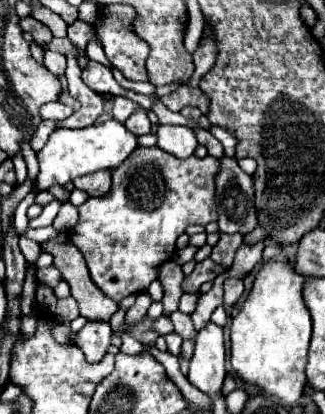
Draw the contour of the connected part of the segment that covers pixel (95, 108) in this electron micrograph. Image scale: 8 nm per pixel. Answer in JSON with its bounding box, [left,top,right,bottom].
[57,57,103,127]

